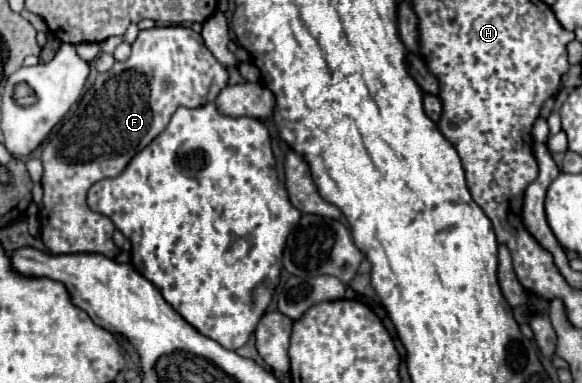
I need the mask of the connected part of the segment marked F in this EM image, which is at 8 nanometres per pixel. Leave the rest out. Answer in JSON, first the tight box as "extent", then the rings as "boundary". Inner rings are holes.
{"extent":[40,25,228,259],"boundary":[[[170,25],[170,27],[152,27],[152,29],[146,29],[146,31],[140,31],[138,33],[138,37],[136,37],[136,41],[132,43],[132,55],[130,55],[130,59],[126,59],[124,63],[114,63],[114,67],[110,69],[110,71],[106,71],[106,73],[100,73],[98,77],[96,77],[96,81],[94,81],[94,85],[86,91],[86,95],[80,99],[80,103],[78,103],[78,109],[74,111],[74,115],[68,119],[68,121],[64,121],[64,125],[58,129],[58,133],[44,145],[44,149],[42,149],[42,167],[44,167],[44,171],[42,171],[42,189],[44,189],[44,195],[42,195],[42,207],[40,207],[40,213],[46,213],[44,217],[40,217],[40,233],[42,233],[42,241],[44,241],[44,245],[46,245],[46,249],[52,253],[52,255],[62,255],[62,253],[100,253],[100,255],[104,255],[104,257],[110,257],[110,259],[114,259],[120,251],[118,251],[118,247],[114,245],[114,241],[112,241],[112,233],[114,233],[114,223],[106,217],[106,215],[100,215],[100,213],[94,213],[90,207],[88,207],[88,203],[86,203],[86,193],[88,193],[88,189],[96,183],[96,181],[100,181],[100,179],[106,179],[106,177],[118,177],[124,169],[126,169],[126,165],[132,161],[132,157],[136,155],[136,153],[140,153],[148,143],[152,143],[154,139],[156,139],[156,135],[160,135],[164,129],[166,129],[166,125],[168,125],[168,121],[170,121],[170,117],[174,115],[174,111],[180,107],[180,105],[184,105],[184,107],[202,107],[202,105],[206,105],[206,103],[212,103],[216,97],[218,97],[218,93],[222,91],[222,87],[226,87],[228,85],[228,71],[216,61],[216,57],[204,47],[204,41],[202,41],[202,37],[198,35],[198,33],[194,33],[192,29],[188,29],[188,27],[182,27],[182,25]],[[72,155],[102,155],[102,157],[96,157],[96,159],[92,159],[92,161],[88,161],[88,163],[74,163],[74,159],[72,159]]]}

